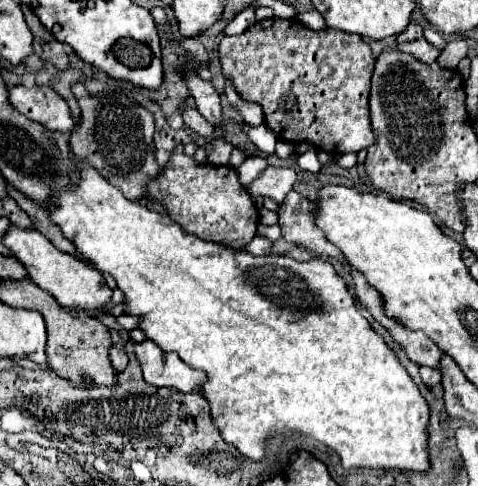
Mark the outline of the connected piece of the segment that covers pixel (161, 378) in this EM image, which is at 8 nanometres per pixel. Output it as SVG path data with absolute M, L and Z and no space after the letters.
M146 339L136 345L136 359L146 375L146 383L156 387L174 387L184 393L200 393L204 373L188 367L176 353L164 353L154 341Z

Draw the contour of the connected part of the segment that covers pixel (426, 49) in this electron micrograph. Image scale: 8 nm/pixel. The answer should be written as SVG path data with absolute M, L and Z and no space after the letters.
M418 39L418 41L410 41L410 43L400 43L398 49L408 53L408 55L412 55L412 57L416 57L422 63L434 63L438 59L438 55L442 53L442 49L434 47L426 39Z

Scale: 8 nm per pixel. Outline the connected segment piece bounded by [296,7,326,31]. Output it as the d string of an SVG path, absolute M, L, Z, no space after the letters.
M312 7L312 9L308 9L308 11L304 11L304 13L298 13L296 15L306 27L310 27L310 29L314 29L314 31L318 31L318 29L324 29L326 25L324 25L324 19L322 19L322 15Z

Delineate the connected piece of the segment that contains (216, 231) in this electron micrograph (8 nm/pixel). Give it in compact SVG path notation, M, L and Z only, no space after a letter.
M178 145L168 165L146 185L146 199L166 205L166 213L188 233L204 241L228 245L236 251L244 249L256 235L258 211L248 189L238 181L238 171L230 165L216 167L210 163L194 163Z

